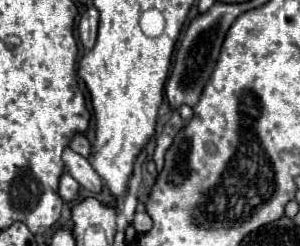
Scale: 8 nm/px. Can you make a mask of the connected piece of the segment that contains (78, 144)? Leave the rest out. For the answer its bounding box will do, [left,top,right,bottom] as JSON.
[69,133,91,157]

